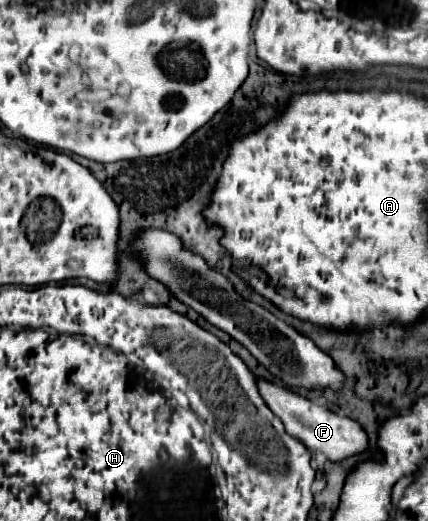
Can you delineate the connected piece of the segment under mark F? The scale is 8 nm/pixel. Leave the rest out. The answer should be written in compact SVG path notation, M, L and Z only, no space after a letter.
M258 381L258 387L260 387L260 395L264 397L264 401L272 409L272 413L284 423L288 435L302 441L310 453L322 453L322 455L326 455L328 461L340 463L348 457L362 455L368 451L368 447L370 447L368 435L354 419L340 417L334 411L330 411L322 405L316 405L304 397L298 397L296 393L284 389L284 387L270 385L266 381Z

